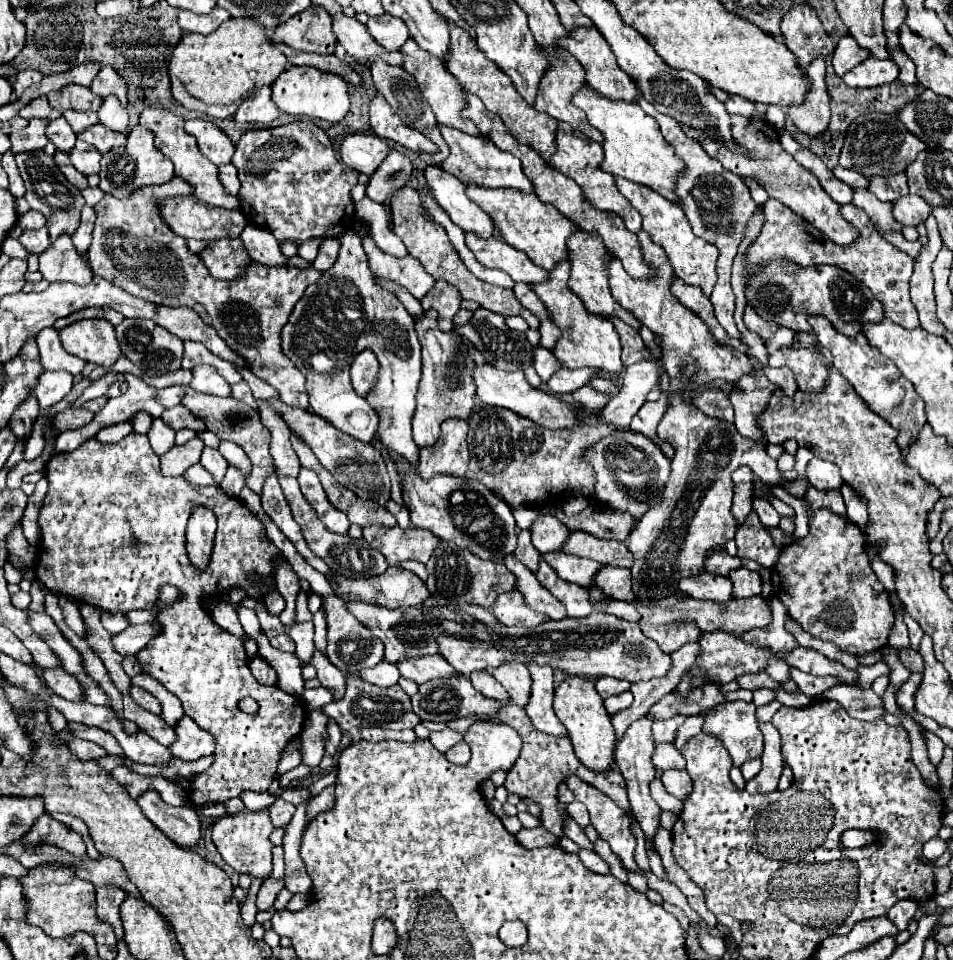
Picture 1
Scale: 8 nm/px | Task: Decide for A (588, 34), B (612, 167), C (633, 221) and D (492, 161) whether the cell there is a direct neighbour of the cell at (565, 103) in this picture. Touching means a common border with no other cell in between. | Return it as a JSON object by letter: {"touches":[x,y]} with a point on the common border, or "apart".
{"A":{"touches":[579,63]},"B":{"touches":[586,115]},"C":{"touches":[581,132]},"D":"apart"}

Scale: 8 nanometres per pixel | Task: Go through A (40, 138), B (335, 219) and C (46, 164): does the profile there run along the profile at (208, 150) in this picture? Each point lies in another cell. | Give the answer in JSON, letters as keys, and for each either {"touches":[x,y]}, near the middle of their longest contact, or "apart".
{"A":"apart","B":{"touches":[233,152]},"C":"apart"}

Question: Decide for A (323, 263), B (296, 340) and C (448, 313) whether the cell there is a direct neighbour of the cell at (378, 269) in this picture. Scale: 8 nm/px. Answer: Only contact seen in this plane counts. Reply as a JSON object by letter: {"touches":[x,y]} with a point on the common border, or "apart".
{"A":"apart","B":{"touches":[367,259]},"C":{"touches":[429,288]}}

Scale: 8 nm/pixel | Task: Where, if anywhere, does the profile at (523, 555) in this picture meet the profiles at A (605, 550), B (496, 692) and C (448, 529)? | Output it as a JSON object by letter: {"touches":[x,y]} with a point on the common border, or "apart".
{"A":"apart","B":"apart","C":{"touches":[516,541]}}

